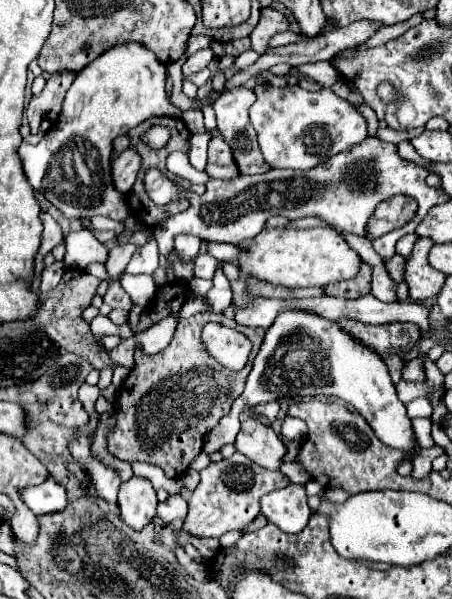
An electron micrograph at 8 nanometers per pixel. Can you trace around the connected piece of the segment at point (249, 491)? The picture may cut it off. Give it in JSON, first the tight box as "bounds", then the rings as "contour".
{"bounds":[184,453,284,537],"contour":[[[234,453],[230,459],[210,463],[200,471],[200,483],[190,495],[190,511],[184,519],[184,529],[196,537],[222,537],[228,531],[240,531],[260,513],[260,497],[284,487],[280,471],[268,471],[252,463],[246,455]]]}

